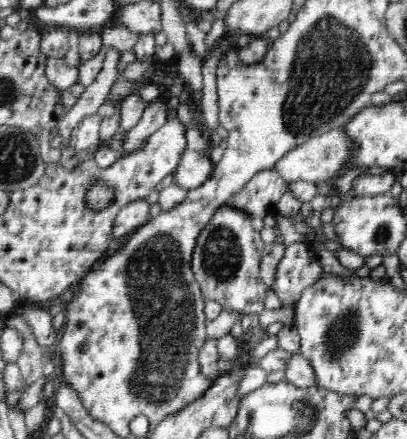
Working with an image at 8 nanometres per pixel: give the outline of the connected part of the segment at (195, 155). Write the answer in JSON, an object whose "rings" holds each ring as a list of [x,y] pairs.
{"rings":[[[186,148],[179,159],[180,165],[174,171],[174,183],[186,191],[200,187],[213,171],[214,164],[208,152],[198,152]]]}

